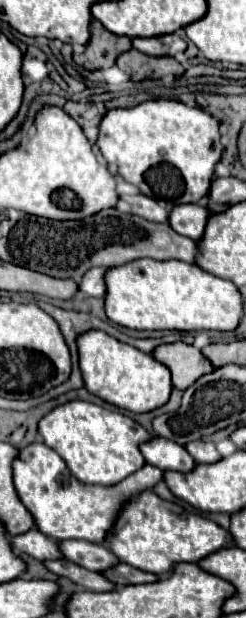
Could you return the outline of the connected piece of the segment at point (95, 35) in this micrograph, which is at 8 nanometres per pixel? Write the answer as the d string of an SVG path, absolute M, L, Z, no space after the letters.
M91 19L91 39L85 45L81 55L75 55L75 61L87 69L113 67L115 59L131 49L131 39L107 31L97 19Z

